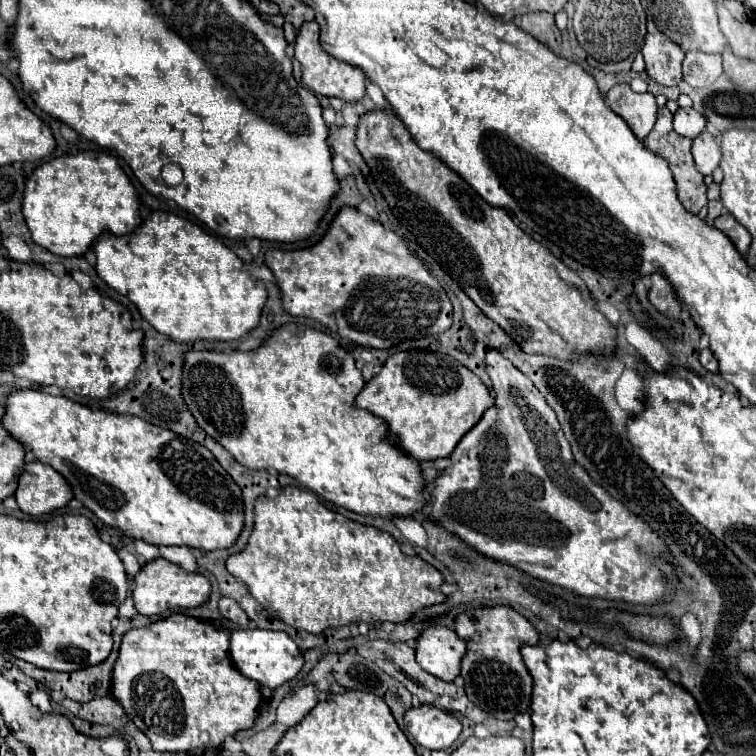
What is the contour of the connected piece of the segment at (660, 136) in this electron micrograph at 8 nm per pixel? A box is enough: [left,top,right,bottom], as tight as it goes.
[644,107,708,215]

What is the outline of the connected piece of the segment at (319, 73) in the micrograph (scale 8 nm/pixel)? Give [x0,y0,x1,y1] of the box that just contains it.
[296,21,366,101]

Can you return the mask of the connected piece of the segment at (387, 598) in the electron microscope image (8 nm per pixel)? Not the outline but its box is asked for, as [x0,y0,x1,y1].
[226,485,444,633]

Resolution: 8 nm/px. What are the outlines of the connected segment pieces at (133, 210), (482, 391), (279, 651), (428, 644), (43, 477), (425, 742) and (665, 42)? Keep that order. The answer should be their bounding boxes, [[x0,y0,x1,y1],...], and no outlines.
[[22,151,140,255],[354,351,494,461],[230,629,304,687],[416,625,464,681],[14,461,72,517],[404,705,462,749],[642,15,684,87]]

